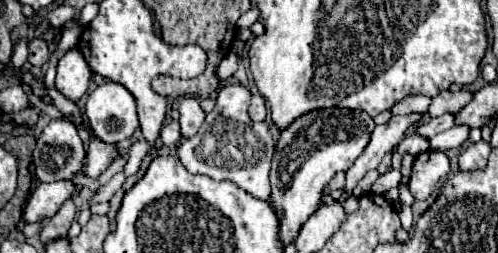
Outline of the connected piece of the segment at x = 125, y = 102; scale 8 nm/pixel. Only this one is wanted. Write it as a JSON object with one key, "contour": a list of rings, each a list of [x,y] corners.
{"contour":[[[108,80],[88,96],[86,118],[98,138],[118,144],[138,128],[136,100],[122,84]]]}

